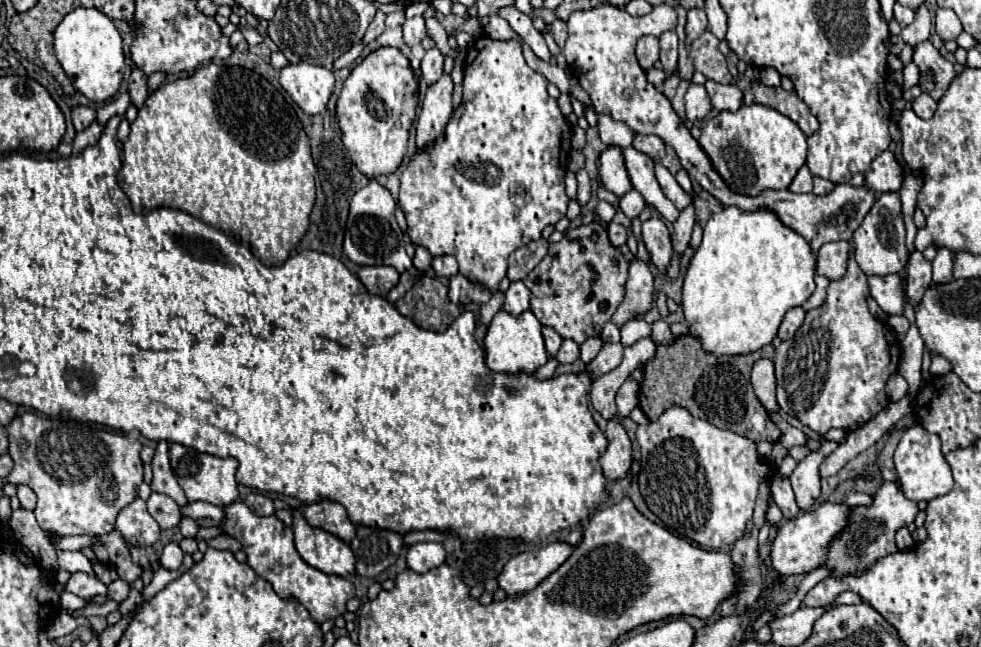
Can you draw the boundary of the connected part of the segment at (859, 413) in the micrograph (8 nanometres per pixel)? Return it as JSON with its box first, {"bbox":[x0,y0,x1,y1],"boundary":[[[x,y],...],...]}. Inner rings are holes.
{"bbox":[776,251,900,435],"boundary":[[[852,251],[846,275],[830,283],[826,301],[806,313],[802,327],[792,339],[776,347],[778,405],[818,435],[826,435],[830,429],[856,431],[888,405],[884,385],[890,373],[898,369],[900,343],[884,323],[870,315],[868,297],[868,279]]]}

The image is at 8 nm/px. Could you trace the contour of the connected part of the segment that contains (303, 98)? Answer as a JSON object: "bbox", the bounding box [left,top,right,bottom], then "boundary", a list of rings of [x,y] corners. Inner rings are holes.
{"bbox":[280,63,334,115],"boundary":[[[290,63],[280,71],[280,85],[306,115],[318,115],[326,111],[328,99],[334,91],[334,75],[318,65]]]}

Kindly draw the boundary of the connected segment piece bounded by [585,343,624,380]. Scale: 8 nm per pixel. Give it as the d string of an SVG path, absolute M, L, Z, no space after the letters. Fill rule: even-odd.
M604 343L598 357L586 365L585 370L590 379L595 380L618 367L622 361L624 347L620 343Z

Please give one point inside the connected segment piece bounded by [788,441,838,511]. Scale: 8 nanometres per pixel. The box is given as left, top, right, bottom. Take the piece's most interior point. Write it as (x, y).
(805, 480)

